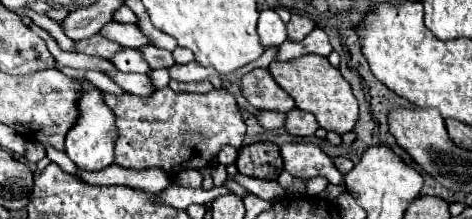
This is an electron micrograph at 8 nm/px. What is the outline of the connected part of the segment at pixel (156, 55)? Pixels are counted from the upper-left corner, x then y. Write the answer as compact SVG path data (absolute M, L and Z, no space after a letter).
M145 45L145 47L139 47L139 53L143 53L143 59L149 63L151 69L159 69L159 67L171 67L175 61L173 61L173 55L165 49L157 49L153 45Z

